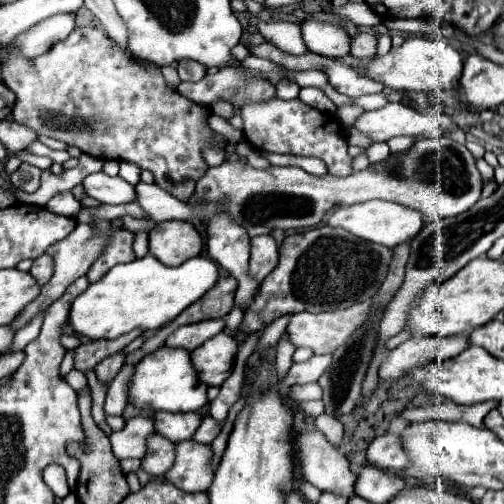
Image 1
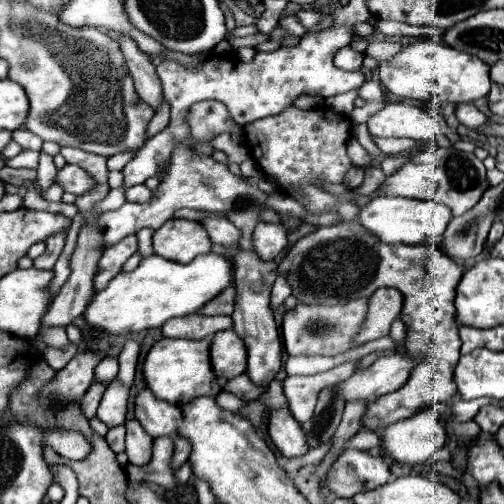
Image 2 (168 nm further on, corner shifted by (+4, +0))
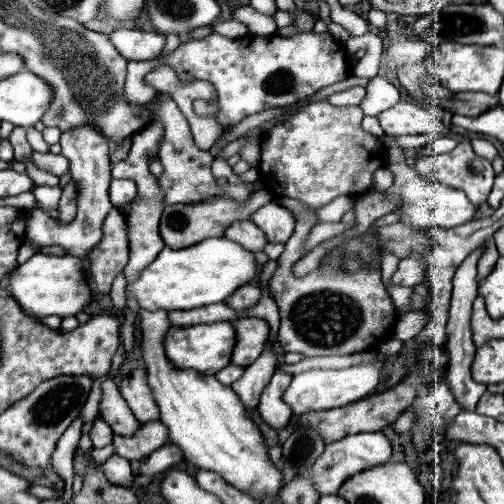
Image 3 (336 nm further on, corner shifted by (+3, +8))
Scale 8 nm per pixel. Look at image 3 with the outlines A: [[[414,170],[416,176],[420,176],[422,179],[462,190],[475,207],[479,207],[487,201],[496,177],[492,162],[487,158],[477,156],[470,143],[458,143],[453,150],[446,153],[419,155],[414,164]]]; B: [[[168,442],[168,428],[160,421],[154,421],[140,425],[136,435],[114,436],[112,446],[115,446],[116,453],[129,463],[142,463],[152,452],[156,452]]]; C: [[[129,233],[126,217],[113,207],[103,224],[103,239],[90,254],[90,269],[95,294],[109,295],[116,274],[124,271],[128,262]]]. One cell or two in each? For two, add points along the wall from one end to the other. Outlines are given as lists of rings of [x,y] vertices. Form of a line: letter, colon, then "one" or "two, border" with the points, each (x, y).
A: one
B: one
C: one

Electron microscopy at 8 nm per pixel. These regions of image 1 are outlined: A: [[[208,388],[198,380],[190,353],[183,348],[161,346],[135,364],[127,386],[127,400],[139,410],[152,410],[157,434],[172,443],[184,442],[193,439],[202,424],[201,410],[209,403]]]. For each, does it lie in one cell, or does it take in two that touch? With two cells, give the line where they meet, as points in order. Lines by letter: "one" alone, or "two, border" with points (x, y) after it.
A: two, border (200, 412), (198, 410), (176, 412), (160, 410), (154, 413)

